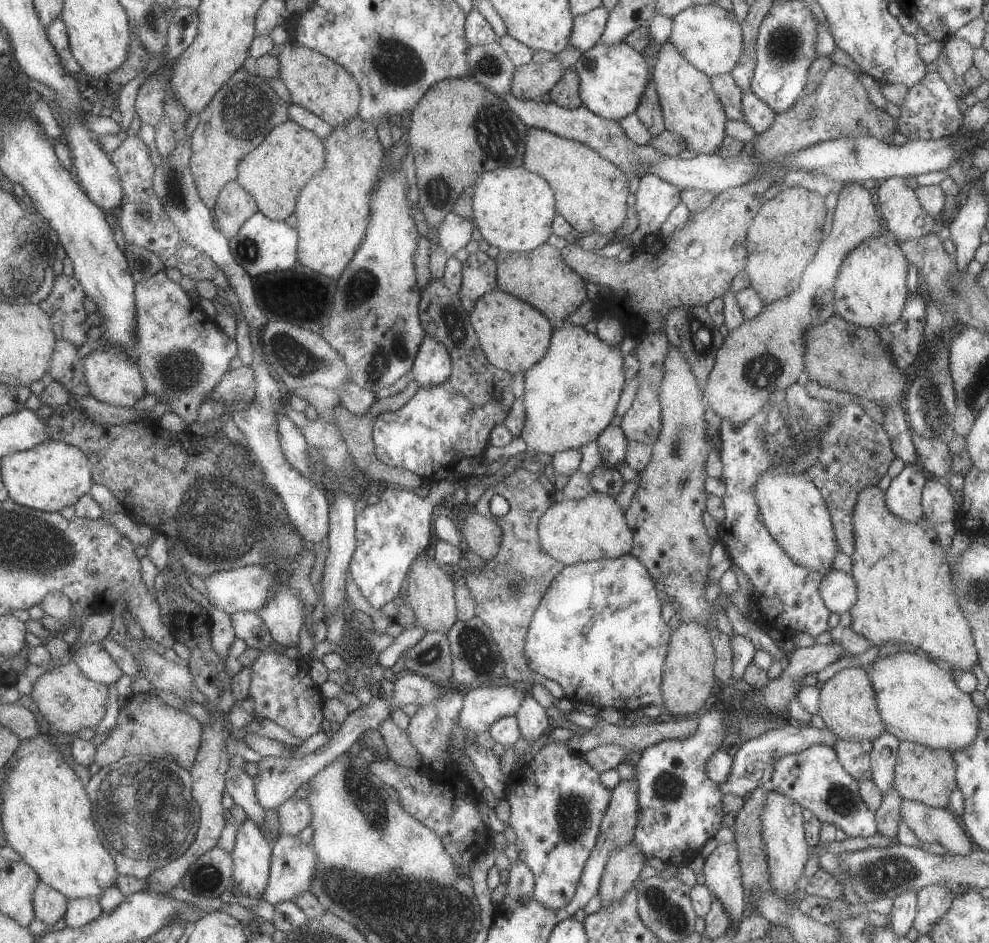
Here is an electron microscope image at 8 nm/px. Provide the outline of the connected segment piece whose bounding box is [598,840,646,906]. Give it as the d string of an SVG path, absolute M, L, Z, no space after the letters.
M633 840L625 846L615 848L605 862L600 881L598 894L601 906L619 900L627 890L634 888L645 864L646 859Z

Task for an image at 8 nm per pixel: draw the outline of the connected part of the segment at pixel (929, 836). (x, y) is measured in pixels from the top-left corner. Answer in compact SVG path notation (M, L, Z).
M903 799L899 814L922 843L939 844L950 855L967 856L973 850L963 826L951 810Z

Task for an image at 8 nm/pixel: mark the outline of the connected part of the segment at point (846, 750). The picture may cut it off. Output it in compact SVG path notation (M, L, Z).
M837 738L833 744L839 764L851 778L857 781L870 779L871 742L849 742Z

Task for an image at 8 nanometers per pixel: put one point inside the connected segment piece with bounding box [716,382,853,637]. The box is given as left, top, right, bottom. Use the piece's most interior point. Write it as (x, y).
(784, 434)

